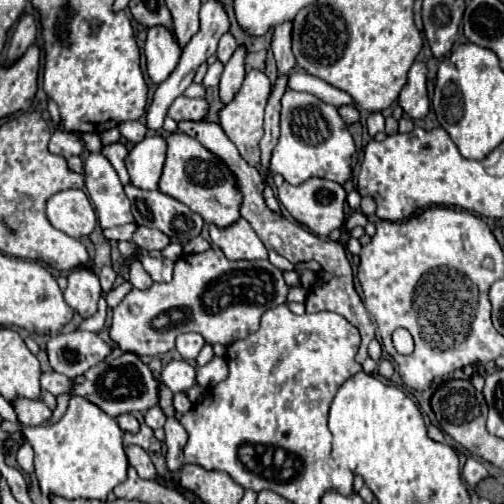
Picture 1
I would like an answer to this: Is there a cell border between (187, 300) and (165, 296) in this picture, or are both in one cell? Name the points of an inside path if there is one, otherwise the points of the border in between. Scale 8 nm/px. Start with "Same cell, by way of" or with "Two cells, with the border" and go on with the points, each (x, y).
Same cell, by way of (172, 300)

